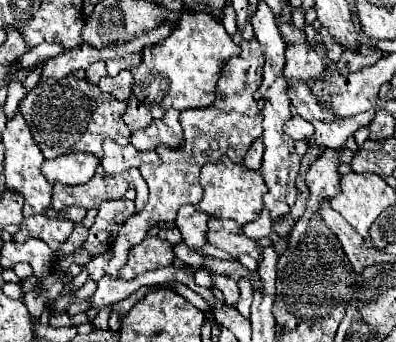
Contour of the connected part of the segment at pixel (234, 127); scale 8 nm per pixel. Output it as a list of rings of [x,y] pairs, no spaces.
[[[241,41],[241,53],[231,57],[223,71],[221,79],[217,83],[217,99],[213,105],[207,109],[187,109],[179,115],[179,121],[185,129],[185,143],[177,151],[167,149],[167,145],[159,145],[157,155],[161,159],[159,165],[141,165],[139,171],[149,187],[149,201],[145,209],[133,217],[129,217],[123,223],[123,229],[119,231],[113,249],[111,249],[111,259],[105,267],[105,273],[109,277],[119,277],[121,267],[127,263],[127,253],[131,247],[139,245],[145,237],[147,231],[165,221],[175,221],[177,211],[181,205],[191,203],[197,205],[199,197],[203,197],[203,189],[199,183],[199,169],[205,163],[217,161],[219,157],[227,155],[231,161],[241,163],[247,149],[255,139],[261,137],[263,133],[263,115],[261,109],[257,107],[257,101],[253,99],[253,93],[259,89],[263,81],[263,53],[259,49],[259,43],[251,41]]]

